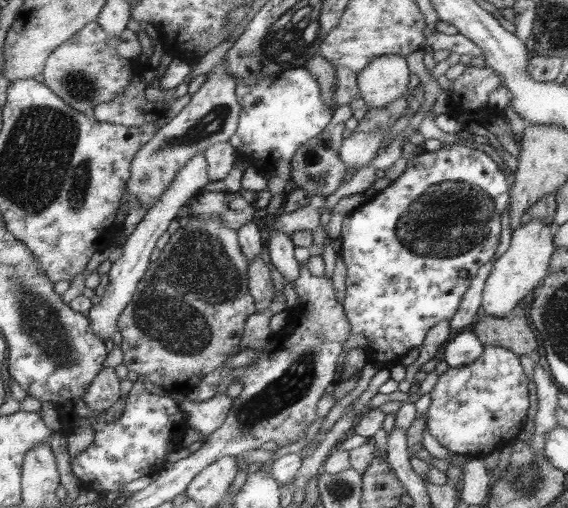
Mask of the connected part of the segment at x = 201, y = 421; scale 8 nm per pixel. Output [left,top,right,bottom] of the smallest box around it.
[179,393,234,442]

